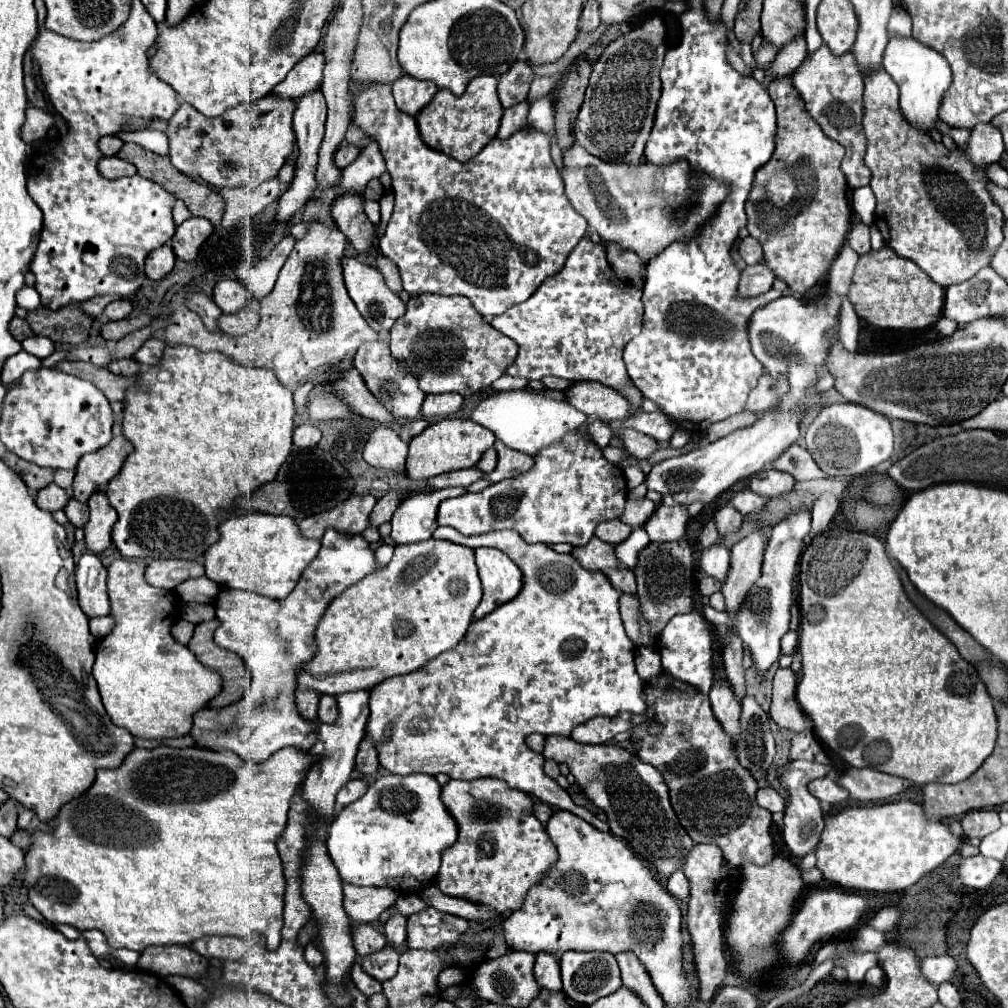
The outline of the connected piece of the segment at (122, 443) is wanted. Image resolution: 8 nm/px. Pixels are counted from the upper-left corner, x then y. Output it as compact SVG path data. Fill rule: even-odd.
M114 424L112 428L114 436L108 446L94 454L86 454L80 458L76 466L76 478L74 478L74 498L80 502L88 502L88 498L94 492L104 492L108 482L114 480L130 454L130 442L122 436L120 424Z

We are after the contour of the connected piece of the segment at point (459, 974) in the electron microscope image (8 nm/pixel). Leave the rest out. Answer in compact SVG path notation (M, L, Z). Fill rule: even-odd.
M448 966L448 968L444 968L442 972L440 972L440 976L438 976L438 986L444 990L446 986L452 986L452 984L462 984L462 982L466 982L466 978L464 978L464 972L458 968L458 966Z

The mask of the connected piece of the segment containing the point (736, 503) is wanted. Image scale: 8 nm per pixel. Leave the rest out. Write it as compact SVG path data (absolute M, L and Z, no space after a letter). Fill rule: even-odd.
M740 490L740 492L736 492L734 498L732 498L732 506L734 506L742 516L746 516L746 514L750 514L750 512L762 510L764 502L766 502L766 498L754 494L752 490Z

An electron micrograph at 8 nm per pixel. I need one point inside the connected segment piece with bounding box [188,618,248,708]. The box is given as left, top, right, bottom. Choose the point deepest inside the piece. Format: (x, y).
(227, 664)

